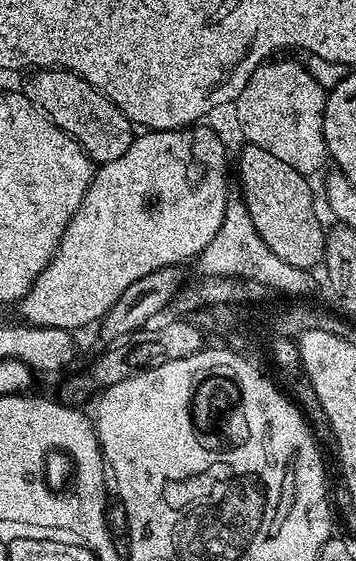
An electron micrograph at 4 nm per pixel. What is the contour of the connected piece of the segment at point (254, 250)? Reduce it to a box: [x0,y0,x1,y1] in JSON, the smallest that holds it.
[199,201,313,295]

